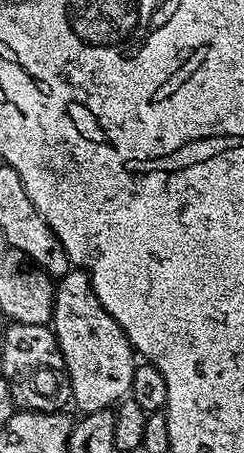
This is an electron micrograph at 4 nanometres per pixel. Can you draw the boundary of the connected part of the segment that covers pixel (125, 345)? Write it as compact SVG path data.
M73 268L68 271L66 276L62 276L56 283L56 303L52 309L52 321L50 323L53 330L56 332L56 339L60 345L60 351L64 357L64 363L68 369L68 379L72 385L72 402L74 406L80 409L80 412L84 414L93 414L99 410L107 410L109 408L115 407L117 403L121 401L131 391L132 381L134 380L134 372L136 371L138 365L138 355L135 350L133 350L130 340L122 332L122 328L118 328L118 324L114 320L114 316L110 316L110 312L106 312L106 308L102 308L102 304L98 300L98 296L94 292L92 287L92 279L84 273L83 270L79 268Z

